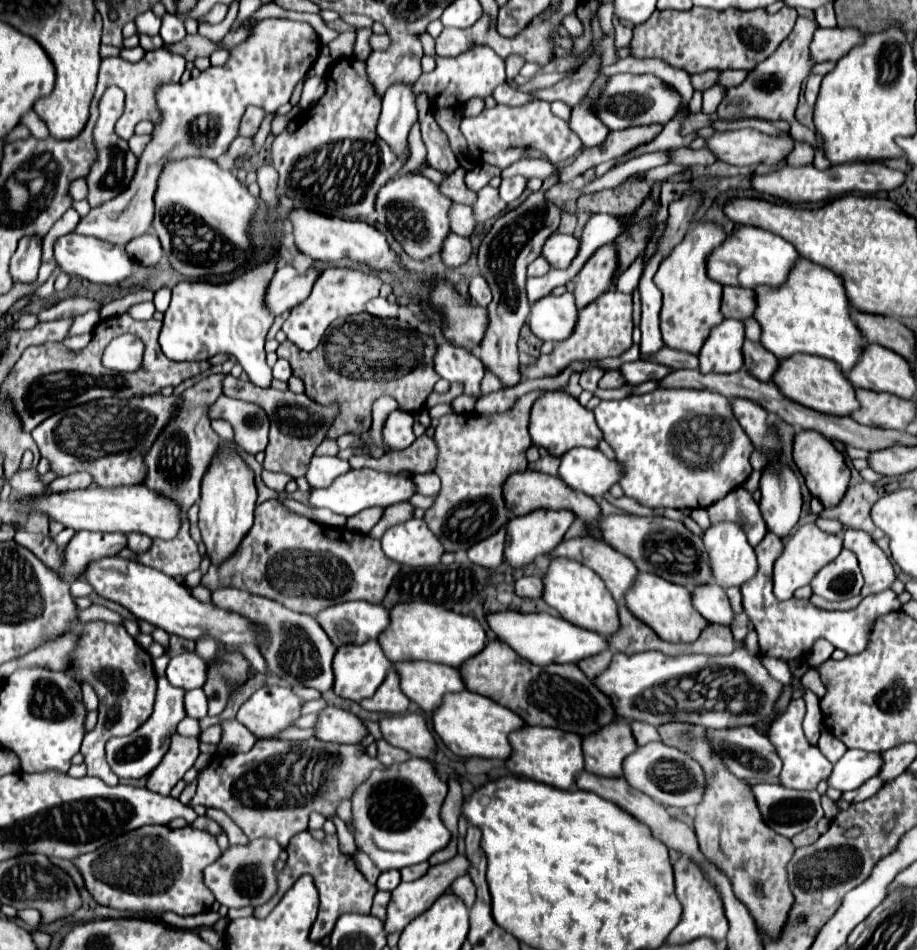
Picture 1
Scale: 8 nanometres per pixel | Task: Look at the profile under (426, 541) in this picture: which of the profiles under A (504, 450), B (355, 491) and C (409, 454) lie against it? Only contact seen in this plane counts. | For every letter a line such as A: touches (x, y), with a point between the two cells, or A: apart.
A: touches (434, 535)
B: apart
C: apart

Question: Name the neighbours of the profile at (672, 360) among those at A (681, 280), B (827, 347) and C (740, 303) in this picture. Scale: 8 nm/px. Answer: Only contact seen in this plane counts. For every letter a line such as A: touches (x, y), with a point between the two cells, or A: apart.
A: touches (680, 350)
B: apart
C: apart

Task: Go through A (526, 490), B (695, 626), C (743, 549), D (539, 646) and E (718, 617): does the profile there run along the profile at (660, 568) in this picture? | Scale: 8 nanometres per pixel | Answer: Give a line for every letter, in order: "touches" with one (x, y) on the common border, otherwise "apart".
A: touches (599, 528)
B: touches (665, 579)
C: touches (708, 557)
D: apart
E: touches (700, 584)

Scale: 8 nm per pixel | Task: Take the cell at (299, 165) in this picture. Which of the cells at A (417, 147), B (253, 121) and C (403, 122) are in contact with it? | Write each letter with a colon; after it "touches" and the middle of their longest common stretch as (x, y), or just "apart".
A: touches (402, 166)
B: apart
C: touches (383, 139)

